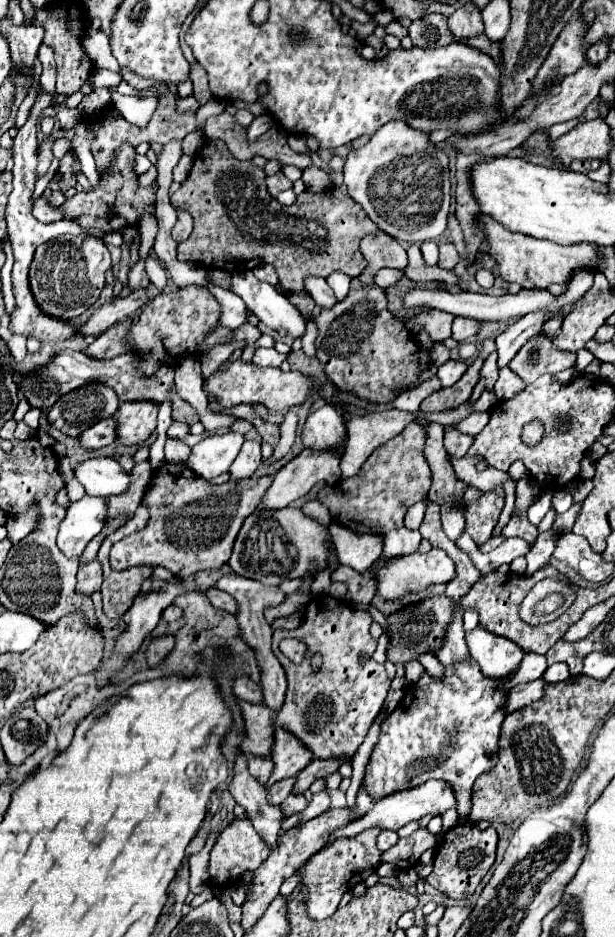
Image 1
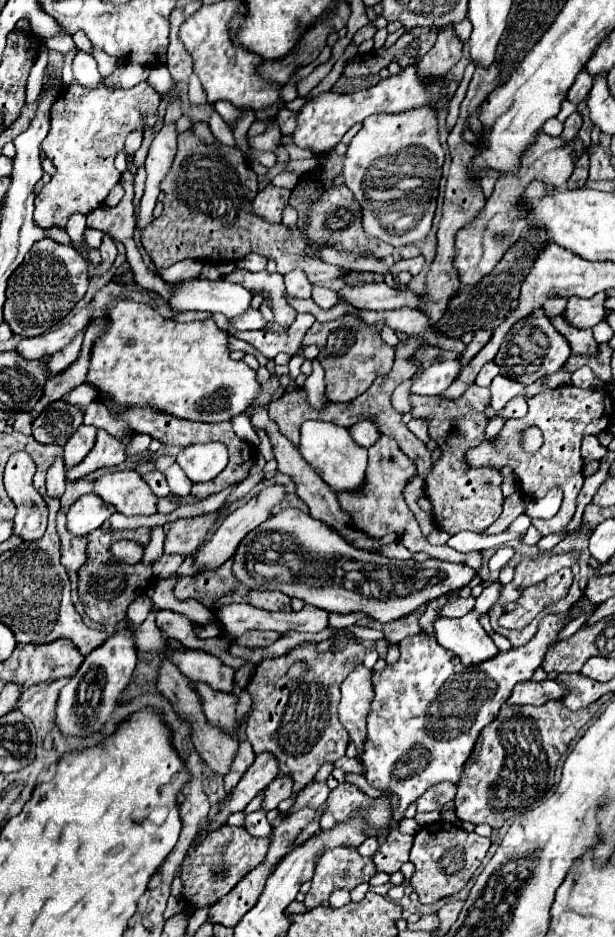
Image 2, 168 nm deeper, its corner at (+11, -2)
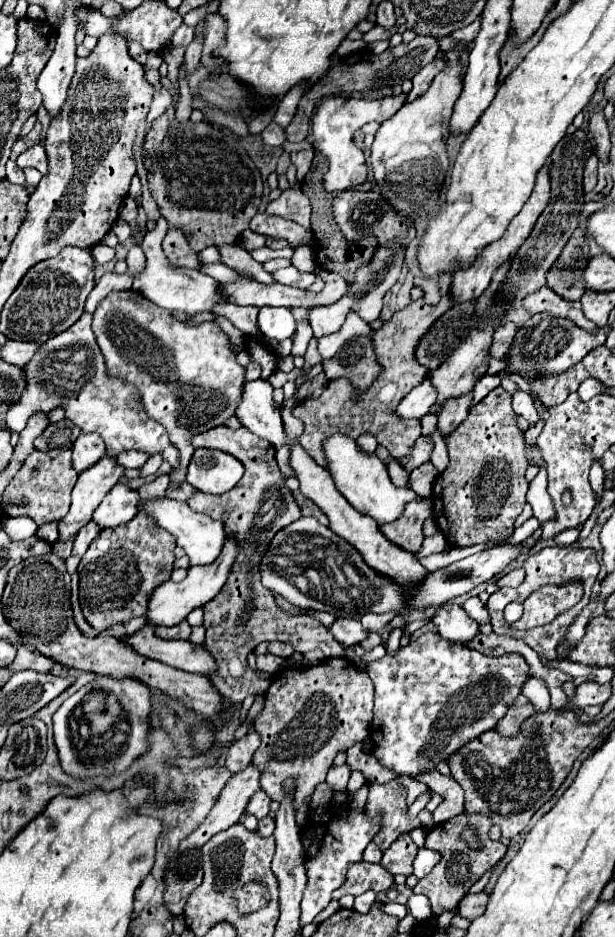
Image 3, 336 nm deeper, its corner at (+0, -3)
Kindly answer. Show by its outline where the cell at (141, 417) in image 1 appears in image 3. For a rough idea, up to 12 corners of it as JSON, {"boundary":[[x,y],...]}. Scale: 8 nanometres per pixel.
{"boundary":[[104,456],[84,470],[72,490],[58,540],[72,540],[124,474]]}

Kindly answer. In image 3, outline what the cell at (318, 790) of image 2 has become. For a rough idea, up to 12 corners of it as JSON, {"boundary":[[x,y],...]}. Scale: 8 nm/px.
{"boundary":[[348,764],[334,766],[328,772],[326,784],[332,790],[346,790],[350,780]]}

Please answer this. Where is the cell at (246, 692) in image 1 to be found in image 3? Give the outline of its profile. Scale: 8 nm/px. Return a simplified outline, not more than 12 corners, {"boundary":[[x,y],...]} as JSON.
{"boundary":[[152,626],[124,636],[136,654],[172,668],[216,668],[200,644],[160,640]]}

